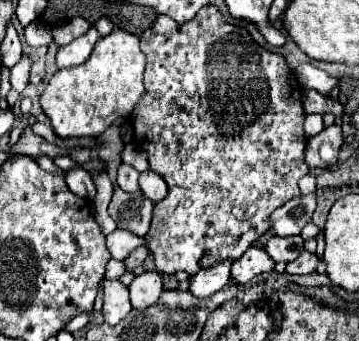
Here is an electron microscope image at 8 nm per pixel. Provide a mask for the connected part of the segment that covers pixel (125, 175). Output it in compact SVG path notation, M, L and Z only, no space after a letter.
M121 164L119 166L119 172L117 172L117 184L119 188L123 188L125 192L137 192L139 190L139 172L127 164Z

